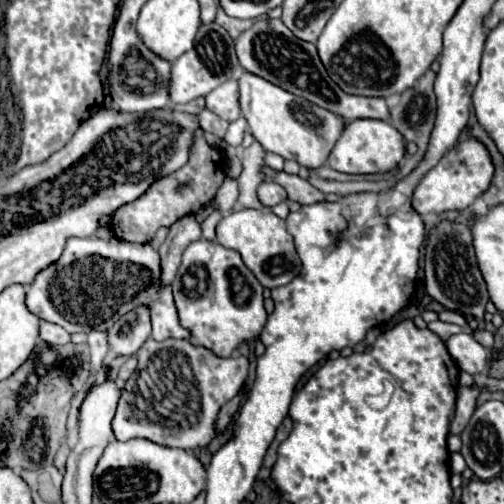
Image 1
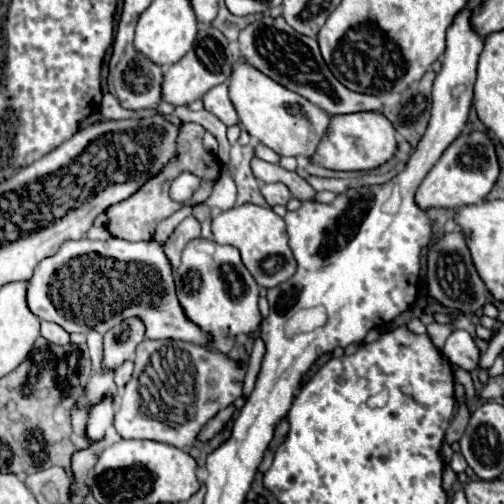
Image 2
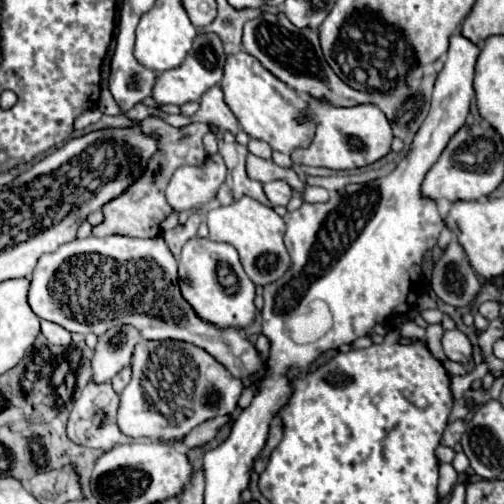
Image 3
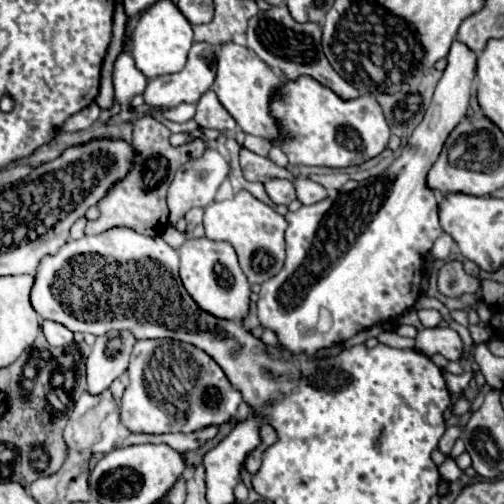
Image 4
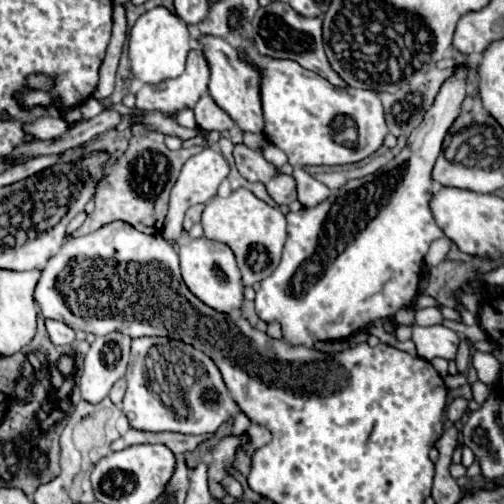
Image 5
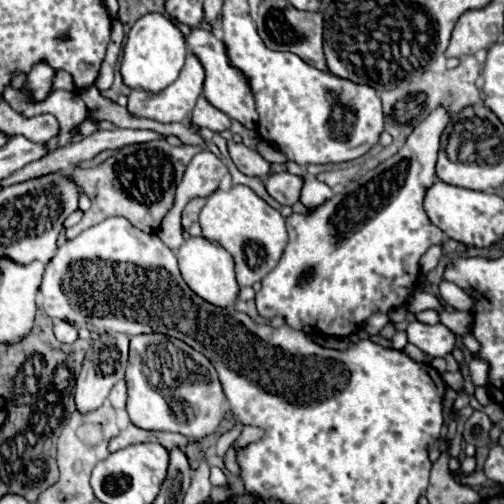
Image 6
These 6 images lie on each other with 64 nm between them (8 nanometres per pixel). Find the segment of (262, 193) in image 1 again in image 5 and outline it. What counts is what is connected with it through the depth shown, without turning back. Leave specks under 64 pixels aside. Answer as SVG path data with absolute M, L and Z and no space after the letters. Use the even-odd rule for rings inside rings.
M280 174L266 182L266 190L276 204L290 204L296 200L296 184L288 174Z

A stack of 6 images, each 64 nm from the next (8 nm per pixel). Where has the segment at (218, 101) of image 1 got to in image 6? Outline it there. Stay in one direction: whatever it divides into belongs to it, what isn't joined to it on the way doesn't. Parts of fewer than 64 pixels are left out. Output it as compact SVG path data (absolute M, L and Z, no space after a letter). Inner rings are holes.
M204 96L198 98L194 110L192 110L192 120L200 126L200 128L210 128L214 132L222 132L222 130L230 130L232 120L220 112L218 108L214 108Z

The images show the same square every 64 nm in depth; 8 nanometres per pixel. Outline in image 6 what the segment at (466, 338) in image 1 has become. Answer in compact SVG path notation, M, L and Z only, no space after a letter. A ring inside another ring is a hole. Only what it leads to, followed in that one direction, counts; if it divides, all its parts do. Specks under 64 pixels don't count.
M412 320L408 324L406 332L408 332L408 342L418 346L430 358L446 356L456 346L454 332L450 328L446 328L444 324L428 326L428 324L422 324L418 320Z

